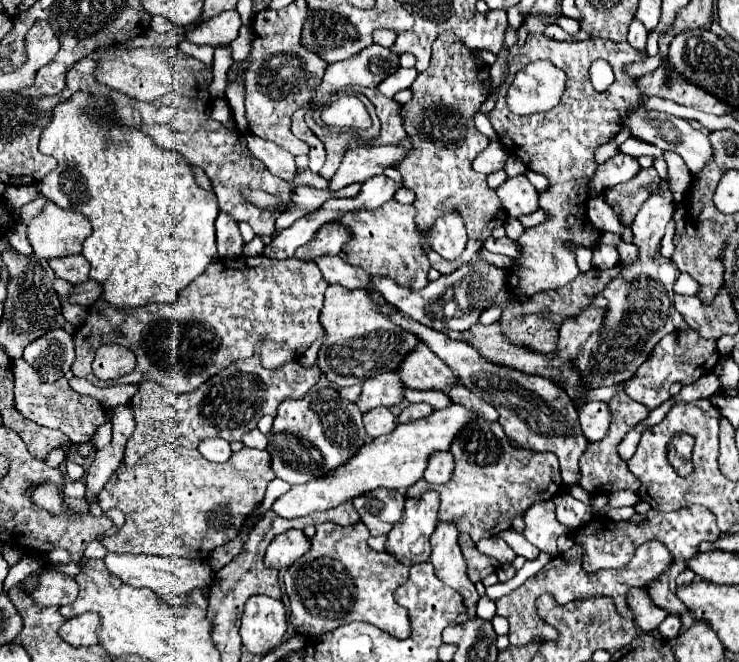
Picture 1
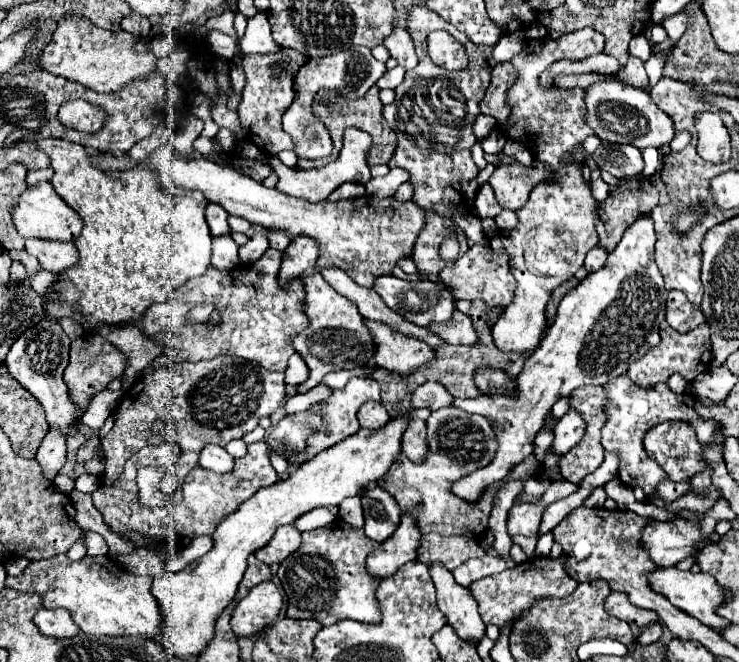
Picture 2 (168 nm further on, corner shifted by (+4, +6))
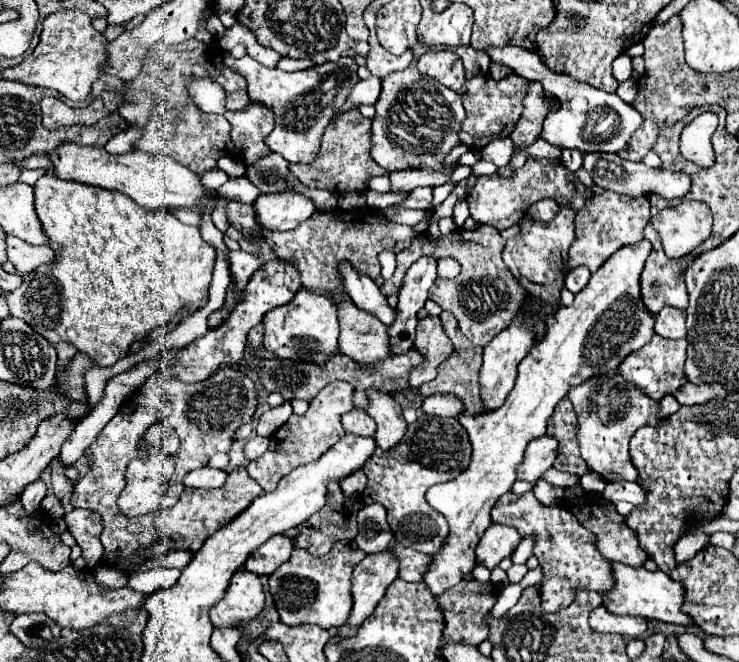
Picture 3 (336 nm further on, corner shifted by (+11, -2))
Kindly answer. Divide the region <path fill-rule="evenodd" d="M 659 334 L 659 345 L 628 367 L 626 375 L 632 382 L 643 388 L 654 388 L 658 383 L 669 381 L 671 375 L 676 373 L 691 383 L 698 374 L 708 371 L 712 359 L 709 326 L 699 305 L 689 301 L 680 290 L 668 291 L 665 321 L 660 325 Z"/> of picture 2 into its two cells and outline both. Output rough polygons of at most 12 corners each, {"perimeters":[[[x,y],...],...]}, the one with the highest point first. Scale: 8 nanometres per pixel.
{"perimeters":[[[668,291],[665,321],[679,333],[706,323],[699,305]],[[664,321],[659,345],[626,375],[654,388],[676,373],[691,383],[712,358],[707,323],[679,333]]]}

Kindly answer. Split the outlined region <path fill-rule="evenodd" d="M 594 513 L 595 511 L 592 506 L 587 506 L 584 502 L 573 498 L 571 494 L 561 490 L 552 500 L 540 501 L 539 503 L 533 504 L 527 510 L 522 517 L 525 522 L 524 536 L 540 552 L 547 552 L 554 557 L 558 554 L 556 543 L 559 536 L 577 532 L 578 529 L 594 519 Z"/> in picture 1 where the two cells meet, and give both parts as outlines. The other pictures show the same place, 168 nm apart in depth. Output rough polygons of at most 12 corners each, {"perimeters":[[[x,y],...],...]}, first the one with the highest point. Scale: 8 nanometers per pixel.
{"perimeters":[[[561,490],[552,498],[561,524],[575,533],[594,508]],[[552,500],[522,517],[524,536],[540,552],[557,556],[557,539],[574,533],[559,522]]]}

